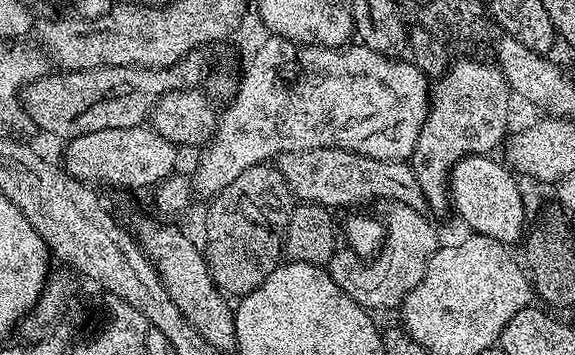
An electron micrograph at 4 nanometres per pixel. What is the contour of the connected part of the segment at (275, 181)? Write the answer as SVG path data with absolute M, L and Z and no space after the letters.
M271 162L259 163L234 177L226 189L211 196L208 207L208 216L204 219L204 243L202 250L204 259L208 263L208 272L212 274L212 282L224 292L225 296L243 297L249 295L281 262L282 248L286 225L292 216L294 196L286 177Z

